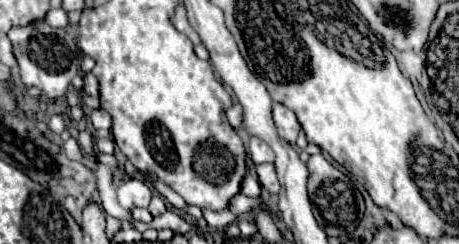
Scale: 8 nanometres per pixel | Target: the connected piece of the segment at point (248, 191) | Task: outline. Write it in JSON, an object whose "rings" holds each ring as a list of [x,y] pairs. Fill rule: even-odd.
{"rings":[[[245,176],[245,178],[243,178],[241,194],[251,196],[251,198],[257,198],[257,196],[261,194],[261,186],[259,186],[259,182],[257,182],[257,176]]]}

